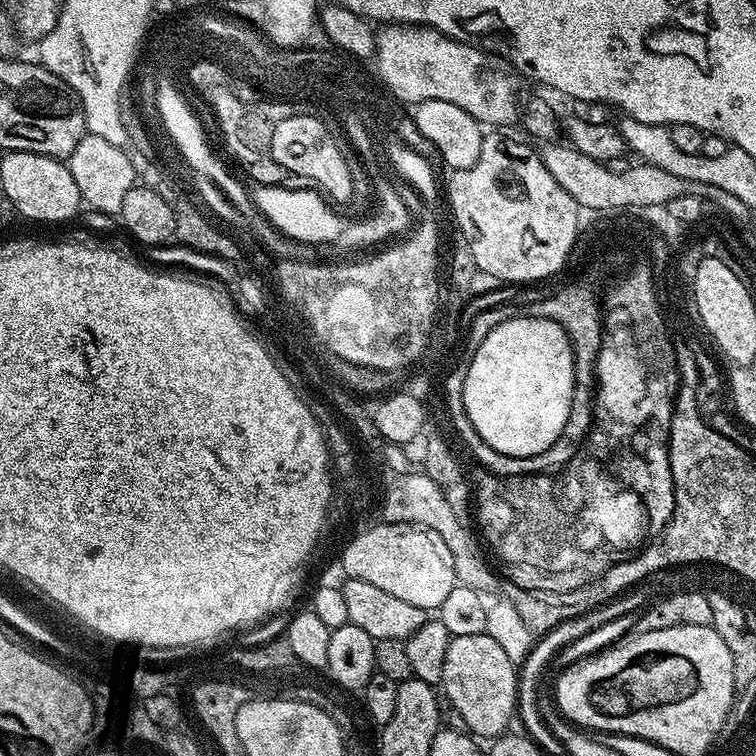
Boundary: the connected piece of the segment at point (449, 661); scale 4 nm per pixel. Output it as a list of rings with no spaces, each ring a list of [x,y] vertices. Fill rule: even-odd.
[[[487,632],[453,636],[446,650],[442,692],[454,710],[462,714],[469,733],[487,738],[501,735],[517,711],[517,685],[517,665],[506,658],[502,646],[498,646]]]

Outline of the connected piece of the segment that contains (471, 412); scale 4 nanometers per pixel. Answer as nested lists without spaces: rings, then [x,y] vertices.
[[[511,316],[477,346],[465,378],[462,412],[498,454],[542,454],[566,426],[575,385],[572,344],[559,322]]]

